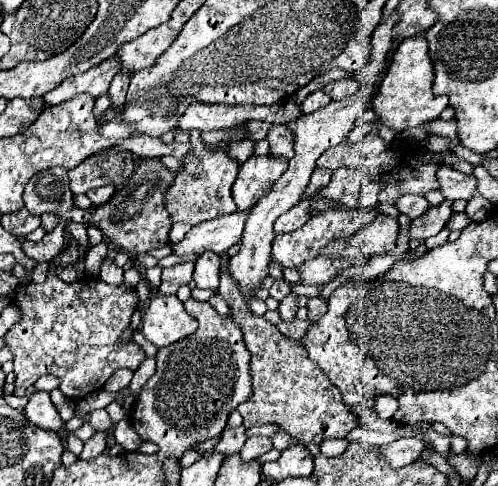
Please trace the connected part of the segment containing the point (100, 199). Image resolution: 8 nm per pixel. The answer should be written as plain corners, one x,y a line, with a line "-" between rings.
102,186
102,188
96,188
96,190
88,190
88,198
92,200
94,206
104,206
114,194
114,186

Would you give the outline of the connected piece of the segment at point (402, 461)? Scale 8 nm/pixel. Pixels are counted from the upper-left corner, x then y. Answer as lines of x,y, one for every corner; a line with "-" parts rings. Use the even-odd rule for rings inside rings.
400,438
394,440
390,444
382,444
380,446
380,454
394,466
394,468
402,468
414,460
420,460
420,452
424,450
428,442
422,438

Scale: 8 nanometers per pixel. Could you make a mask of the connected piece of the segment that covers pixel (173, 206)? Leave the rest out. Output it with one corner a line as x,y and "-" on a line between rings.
190,130
190,152
180,158
182,168
174,172
174,182
166,190
166,210
172,218
172,230
168,234
170,244
180,242
192,226
198,226
204,220
212,220
220,214
232,214
236,212
236,204
232,200
232,184
238,174
238,162
228,156
228,148
212,148
202,140
200,130

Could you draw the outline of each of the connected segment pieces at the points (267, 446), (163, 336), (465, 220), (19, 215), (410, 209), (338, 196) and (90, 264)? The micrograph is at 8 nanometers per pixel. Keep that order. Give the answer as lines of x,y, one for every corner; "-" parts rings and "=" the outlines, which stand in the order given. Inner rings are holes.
250,436
242,450
240,450
240,458
244,458
244,462
250,462
250,460
256,460
260,454
272,450
272,440
266,438
266,436
=
176,294
172,296
152,296
144,316
142,334
158,348
170,346
192,332
196,332
198,322
184,310
=
454,212
454,214
450,216
450,220
448,220
446,226
448,226
450,230
464,230
468,224
470,224
470,218
468,218
464,212
462,212
462,214
456,214
456,212
=
24,208
18,212
2,216
2,228
12,232
16,238
26,238
38,226
40,226
40,216
28,214
28,210
24,210
=
404,194
396,200
396,208
410,218
416,218
416,216
424,214
428,210
428,206
430,204
426,202
424,196
414,196
414,194
=
338,168
332,174
330,184
316,196
326,196
330,200
342,202
348,208
356,208
356,198
360,192
360,184
362,184
362,174
356,168
=
102,240
100,244
96,244
96,246
86,254
86,276
88,276
88,278
98,278
98,268
100,268
100,264
102,264
106,252
108,252
108,242

